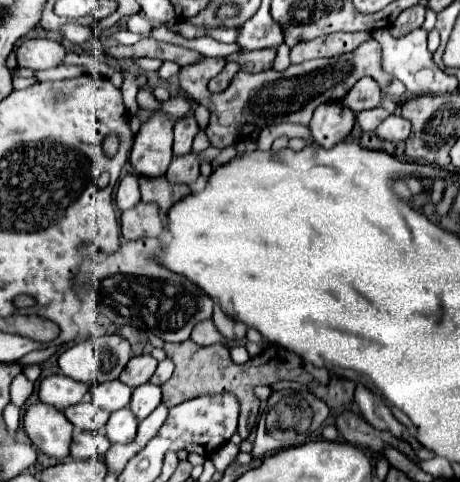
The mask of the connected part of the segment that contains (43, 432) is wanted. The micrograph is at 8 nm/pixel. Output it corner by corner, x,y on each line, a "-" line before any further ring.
33,404
27,408
23,416
25,432
29,440
47,456
65,458
69,456
71,432
73,424
65,418
65,414
49,404

